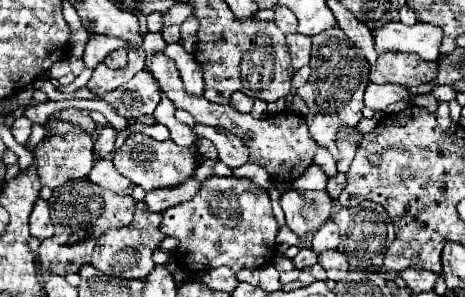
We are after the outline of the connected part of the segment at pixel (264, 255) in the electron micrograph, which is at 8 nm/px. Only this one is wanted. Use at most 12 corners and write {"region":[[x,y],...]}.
{"region":[[211,176],[163,212],[187,270],[267,266],[267,190]]}

